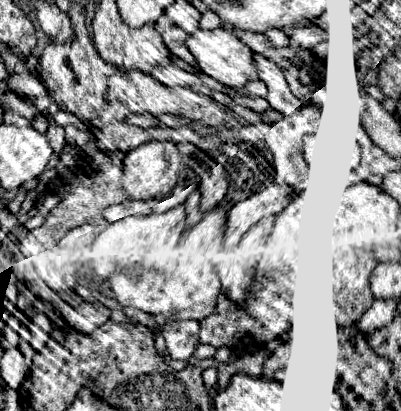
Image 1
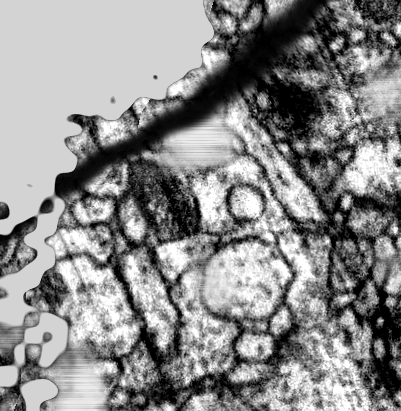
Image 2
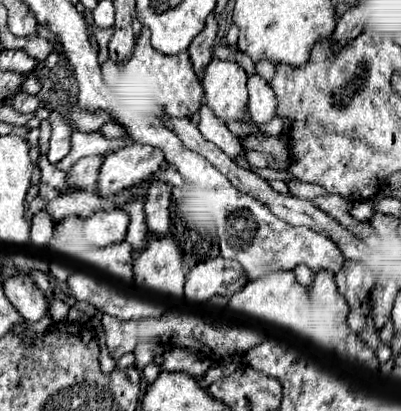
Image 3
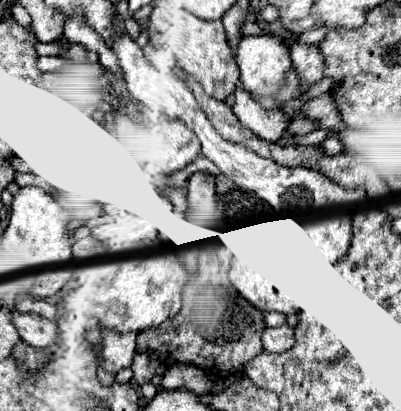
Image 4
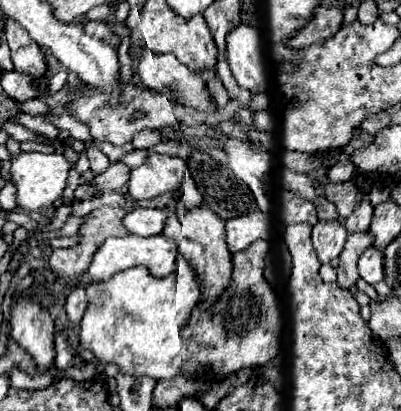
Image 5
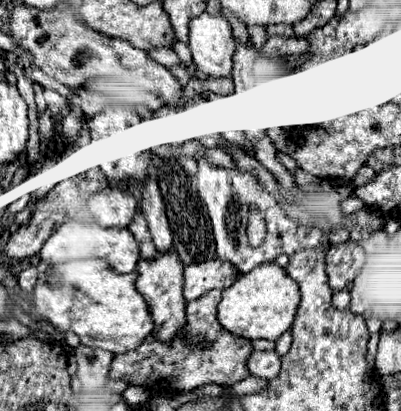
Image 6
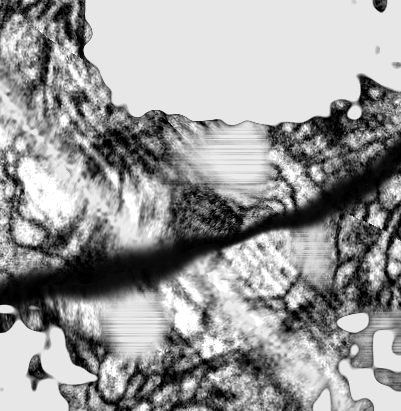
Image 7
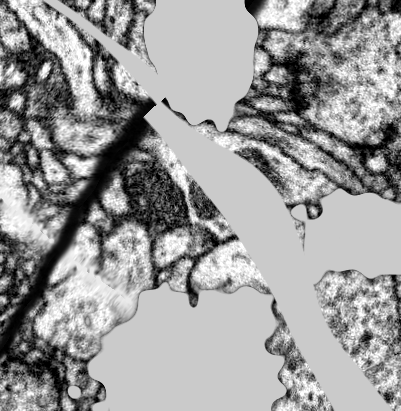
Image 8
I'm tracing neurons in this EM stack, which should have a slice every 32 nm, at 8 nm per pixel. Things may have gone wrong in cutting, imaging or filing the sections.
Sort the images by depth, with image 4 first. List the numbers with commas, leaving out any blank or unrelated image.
4, 3, 8, 5, 6, 1, 2, 7

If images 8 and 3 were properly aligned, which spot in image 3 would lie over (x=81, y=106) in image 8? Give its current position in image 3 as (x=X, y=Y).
(x=88, y=91)

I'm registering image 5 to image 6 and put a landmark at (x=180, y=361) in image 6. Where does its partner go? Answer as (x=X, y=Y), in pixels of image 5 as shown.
(x=222, y=342)

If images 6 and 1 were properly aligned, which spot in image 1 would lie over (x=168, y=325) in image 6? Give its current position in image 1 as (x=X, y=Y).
(x=234, y=272)

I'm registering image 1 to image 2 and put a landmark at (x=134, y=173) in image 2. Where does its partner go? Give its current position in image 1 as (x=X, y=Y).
(x=186, y=164)

